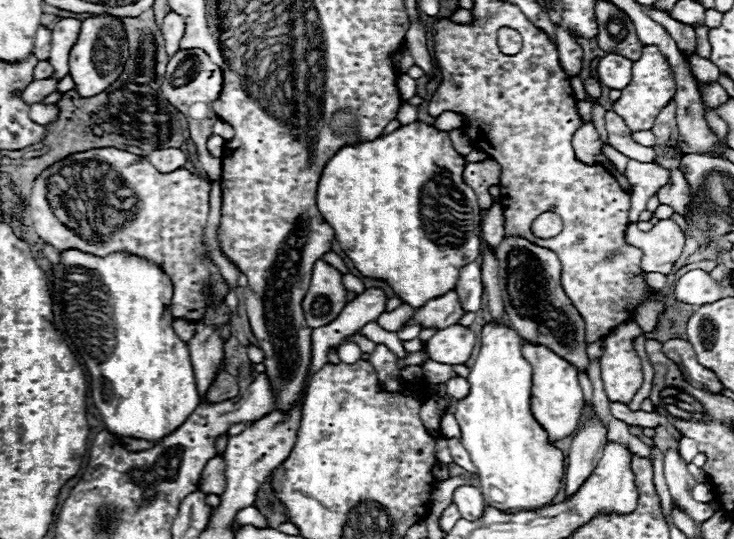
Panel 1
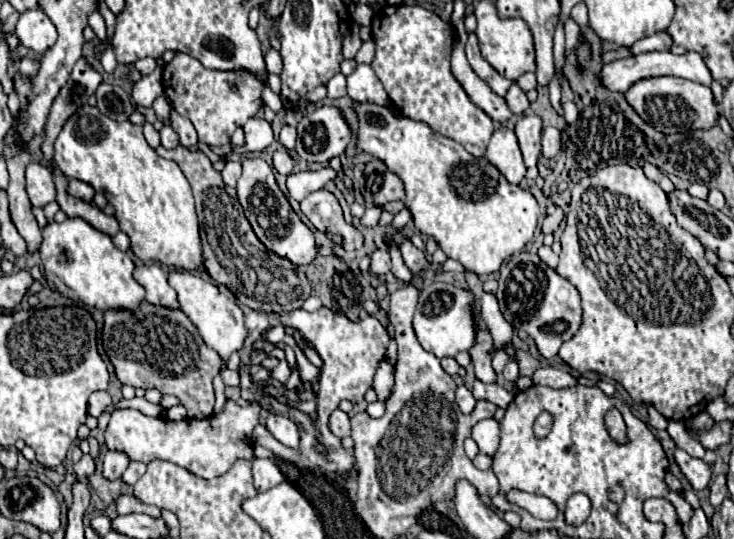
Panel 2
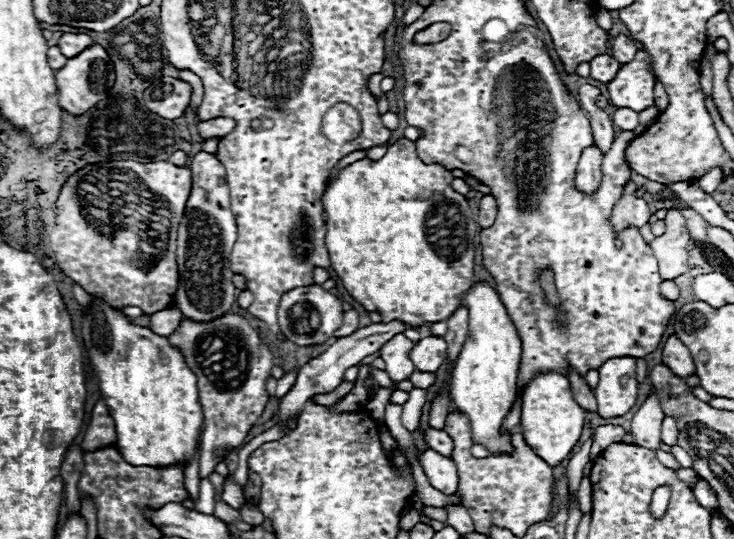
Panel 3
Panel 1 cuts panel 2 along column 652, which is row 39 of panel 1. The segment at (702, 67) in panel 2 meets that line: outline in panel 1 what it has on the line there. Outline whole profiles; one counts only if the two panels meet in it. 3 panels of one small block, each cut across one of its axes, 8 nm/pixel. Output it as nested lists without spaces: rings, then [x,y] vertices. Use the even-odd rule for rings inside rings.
[[[60,18],[52,28],[52,46],[48,62],[52,64],[56,78],[64,78],[68,74],[70,50],[76,44],[78,34],[80,34],[80,20],[76,18]]]

